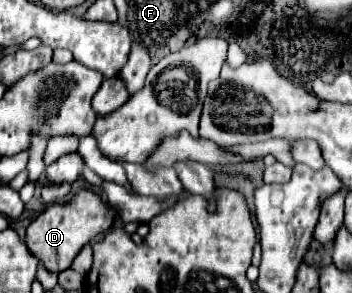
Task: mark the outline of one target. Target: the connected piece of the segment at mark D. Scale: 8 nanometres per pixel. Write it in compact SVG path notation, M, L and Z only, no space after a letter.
M81 189L71 203L49 205L41 215L37 215L25 231L25 245L47 271L61 273L71 267L73 259L83 249L83 245L87 245L95 235L111 229L113 217L113 207L105 205L101 197L91 189Z

